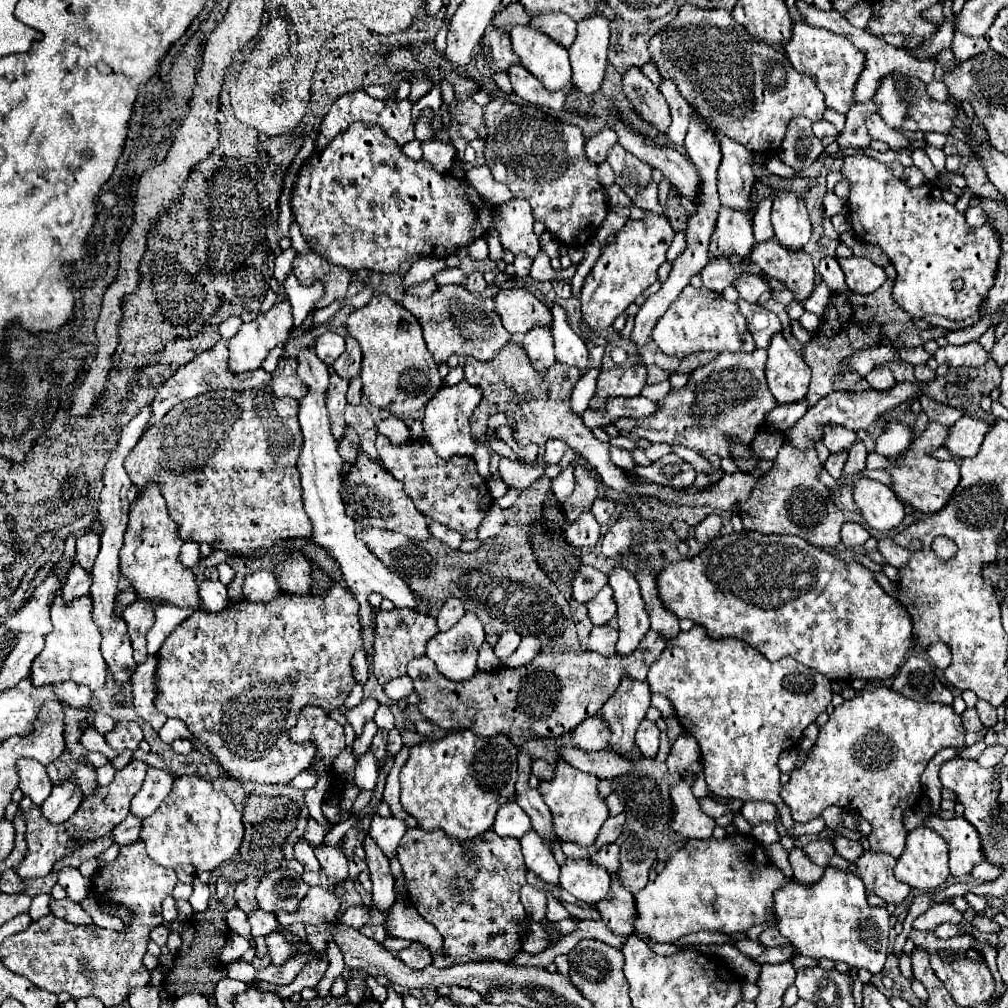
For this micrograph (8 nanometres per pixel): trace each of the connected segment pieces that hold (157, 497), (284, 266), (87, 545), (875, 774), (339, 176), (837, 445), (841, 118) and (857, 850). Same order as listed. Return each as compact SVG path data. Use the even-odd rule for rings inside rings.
M147 483L145 491L139 493L137 503L129 513L129 527L125 533L125 545L119 553L121 557L121 575L131 579L139 599L147 601L161 601L177 607L199 607L199 593L197 581L191 569L179 563L179 547L181 539L177 535L177 525L171 523L167 515L165 499L159 493L157 483Z
M291 249L283 251L283 253L275 259L275 271L273 271L273 275L275 275L275 279L281 283L281 287L283 287L283 281L289 277L289 273L291 273Z
M87 531L85 535L77 537L77 557L75 559L83 569L91 571L97 553L99 553L99 535L95 535L93 531Z
M867 683L857 695L849 701L843 701L829 715L829 721L819 727L819 737L809 751L805 763L791 773L787 785L781 787L781 799L791 809L791 817L797 823L807 823L821 815L821 811L829 805L849 807L853 797L853 811L863 815L863 819L871 821L873 835L869 837L871 851L889 853L899 857L905 849L907 827L903 823L903 815L913 803L921 797L921 773L927 763L945 747L963 747L965 745L965 727L961 723L961 715L953 711L951 705L939 703L919 703L909 697L899 695L883 683Z
M351 123L351 127L327 143L323 151L313 153L303 161L291 191L291 211L309 247L327 263L345 267L351 273L359 269L385 275L397 273L401 263L413 255L445 259L459 247L467 247L475 239L487 237L493 229L499 233L503 249L513 255L527 253L529 257L535 257L539 253L539 237L533 231L535 219L525 199L511 199L497 207L491 205L469 185L467 179L437 173L425 159L409 159L403 149L375 123ZM493 209L499 211L495 217Z
M829 425L825 429L825 437L823 443L829 449L829 453L841 453L841 451L849 451L851 445L857 441L857 433L839 427L839 425Z
M827 109L825 113L823 114L822 119L824 119L825 121L829 121L829 123L833 123L837 131L841 132L844 128L846 116L834 110Z
M833 835L831 841L833 841L833 847L835 847L835 853L841 855L843 859L847 859L847 861L853 861L863 853L863 847L859 845L859 841L851 841L843 835Z

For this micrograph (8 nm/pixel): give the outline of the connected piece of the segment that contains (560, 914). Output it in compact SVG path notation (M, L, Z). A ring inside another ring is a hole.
M545 891L545 895L547 895L547 919L549 921L561 921L561 919L569 919L571 917L571 913L551 893Z

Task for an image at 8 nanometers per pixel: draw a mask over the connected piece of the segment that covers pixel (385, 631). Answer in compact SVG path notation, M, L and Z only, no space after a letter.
M379 609L375 615L375 655L373 655L373 675L381 685L395 677L405 675L405 667L411 659L425 655L427 641L437 633L437 621L431 615L413 609Z

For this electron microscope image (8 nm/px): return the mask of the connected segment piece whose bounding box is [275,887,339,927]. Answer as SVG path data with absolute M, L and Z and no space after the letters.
M311 887L295 913L279 911L275 915L283 927L289 927L295 923L311 923L311 925L319 925L325 921L331 923L337 919L337 913L339 913L339 897L323 887Z

